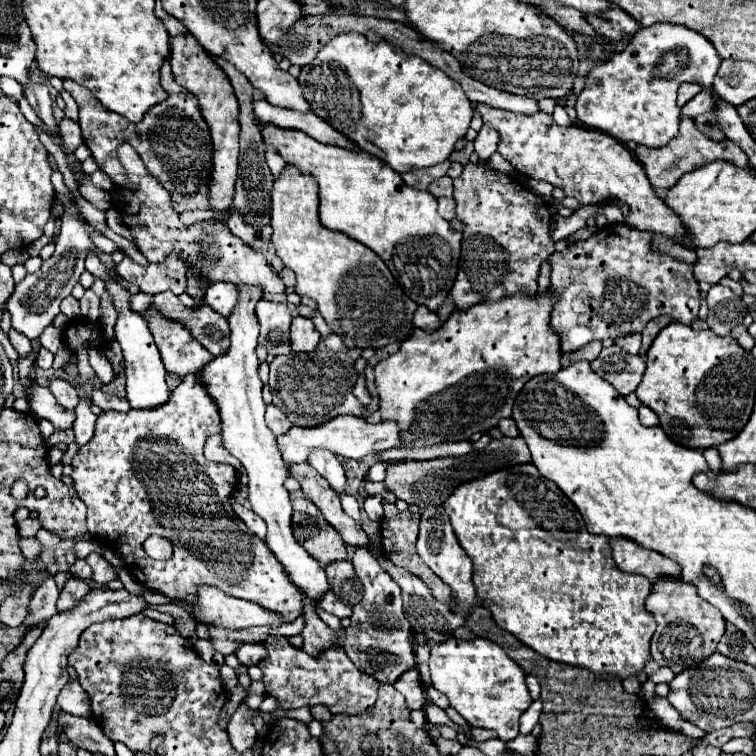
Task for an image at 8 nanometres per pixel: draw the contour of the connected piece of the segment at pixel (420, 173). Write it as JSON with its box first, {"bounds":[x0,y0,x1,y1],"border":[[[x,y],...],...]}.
{"bounds":[402,160,452,190],"border":[[[446,160],[446,162],[440,162],[436,166],[428,166],[428,168],[422,168],[422,170],[408,170],[406,174],[402,174],[402,180],[410,186],[410,188],[416,188],[416,190],[428,190],[430,182],[442,178],[448,174],[452,166],[452,160]]]}

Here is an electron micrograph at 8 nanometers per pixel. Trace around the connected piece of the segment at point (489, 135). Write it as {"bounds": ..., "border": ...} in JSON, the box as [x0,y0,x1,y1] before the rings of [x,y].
{"bounds":[474,126,498,160],"border":[[[482,126],[482,130],[474,140],[474,152],[478,154],[478,158],[480,160],[490,158],[496,152],[496,146],[498,146],[498,132],[492,130],[490,126]]]}

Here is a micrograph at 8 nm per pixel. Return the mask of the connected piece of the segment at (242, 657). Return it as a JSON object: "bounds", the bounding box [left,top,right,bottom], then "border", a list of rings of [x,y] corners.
{"bounds":[234,644,266,666],"border":[[[242,644],[234,654],[236,654],[236,658],[238,658],[244,666],[258,664],[258,662],[262,660],[262,656],[266,656],[266,652],[262,650],[262,646],[258,646],[258,644]]]}

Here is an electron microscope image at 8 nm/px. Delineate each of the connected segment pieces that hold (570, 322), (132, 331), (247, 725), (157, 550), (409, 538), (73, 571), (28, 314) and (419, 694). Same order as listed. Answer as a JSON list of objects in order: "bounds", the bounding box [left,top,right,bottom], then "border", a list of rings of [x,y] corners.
[{"bounds":[550,224,700,352],"border":[[[608,224],[588,240],[572,242],[564,252],[554,252],[550,262],[550,292],[558,298],[552,308],[550,328],[560,336],[562,352],[574,352],[592,340],[616,338],[630,332],[642,332],[648,320],[672,316],[676,322],[690,326],[698,318],[700,288],[692,276],[692,266],[670,256],[650,250],[650,232],[640,232],[628,224]]]},{"bounds":[104,266,170,408],"border":[[[108,266],[108,278],[104,280],[104,286],[106,286],[108,294],[112,296],[114,308],[118,312],[116,326],[114,326],[114,336],[118,340],[118,344],[122,346],[124,362],[126,362],[126,398],[128,398],[132,408],[160,406],[162,402],[166,402],[170,392],[168,392],[168,386],[166,386],[166,368],[162,364],[160,352],[158,352],[158,348],[154,344],[152,332],[150,332],[148,324],[146,324],[146,318],[140,312],[134,312],[130,308],[132,294],[122,284],[122,278],[116,272],[116,266]]]},{"bounds":[228,704,256,754],"border":[[[240,704],[228,722],[228,736],[238,754],[244,754],[246,750],[250,750],[256,740],[256,730],[250,722],[250,716],[252,716],[252,710],[246,704]]]},{"bounds":[144,536,172,558],"border":[[[150,536],[146,542],[144,542],[144,552],[148,556],[154,556],[154,558],[170,558],[172,554],[172,544],[166,542],[164,538],[160,536]]]},{"bounds":[382,504,452,602],"border":[[[390,504],[390,512],[384,512],[382,520],[382,550],[384,554],[398,566],[410,570],[418,578],[422,578],[434,592],[436,600],[440,602],[452,602],[450,586],[446,586],[424,562],[418,558],[416,552],[416,540],[418,540],[418,524],[420,514],[412,512],[400,512],[394,504]]]},{"bounds":[68,560,92,580],"border":[[[76,560],[76,562],[70,566],[68,572],[70,572],[70,576],[80,578],[80,580],[90,580],[90,574],[92,574],[90,566],[86,564],[86,560]]]},{"bounds":[8,206,92,340],"border":[[[64,206],[62,214],[62,230],[56,238],[56,250],[54,254],[42,262],[42,270],[36,274],[28,274],[12,292],[8,298],[8,310],[12,316],[12,326],[22,332],[26,338],[34,340],[40,336],[40,332],[52,324],[54,316],[60,312],[60,302],[72,292],[74,284],[80,280],[80,274],[84,272],[84,258],[90,252],[92,240],[82,224],[82,214],[76,208],[74,212]]]},{"bounds":[394,670,426,710],"border":[[[408,670],[406,674],[402,674],[398,678],[398,682],[394,686],[396,686],[398,692],[404,694],[406,706],[410,710],[424,708],[426,706],[426,694],[424,694],[424,686],[422,686],[422,680],[420,680],[418,670]]]}]

